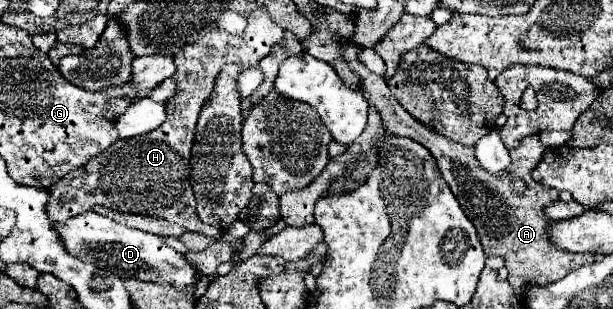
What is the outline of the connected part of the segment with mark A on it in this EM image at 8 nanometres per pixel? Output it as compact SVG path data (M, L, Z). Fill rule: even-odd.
M345 45L343 51L345 59L349 61L351 69L357 71L357 75L361 75L363 85L361 91L367 99L367 103L375 105L379 109L379 113L383 115L385 121L385 129L389 129L395 135L401 137L409 137L417 143L421 143L425 149L429 149L429 153L433 153L439 171L443 175L443 179L447 181L451 193L457 197L461 209L465 211L465 215L471 219L471 223L475 225L485 255L503 255L505 257L505 267L509 269L509 283L513 285L513 289L529 289L533 285L547 285L551 281L559 281L563 279L567 273L579 269L581 265L589 265L595 261L595 255L591 253L569 253L565 249L557 249L551 241L549 241L549 225L553 223L553 219L545 217L545 205L557 201L559 193L555 189L543 187L537 181L531 179L531 171L533 167L541 161L541 155L545 153L545 147L541 145L537 135L529 135L521 141L521 145L517 149L511 151L511 165L509 165L509 177L491 177L485 169L479 167L477 159L475 159L475 149L473 147L465 147L465 145L455 145L455 141L435 133L433 129L421 125L415 117L411 117L399 103L397 99L391 95L385 79L377 73L371 73L365 69L365 65L361 65L357 61L357 49L353 45ZM519 177L525 181L525 191L517 193L511 185L511 179Z

